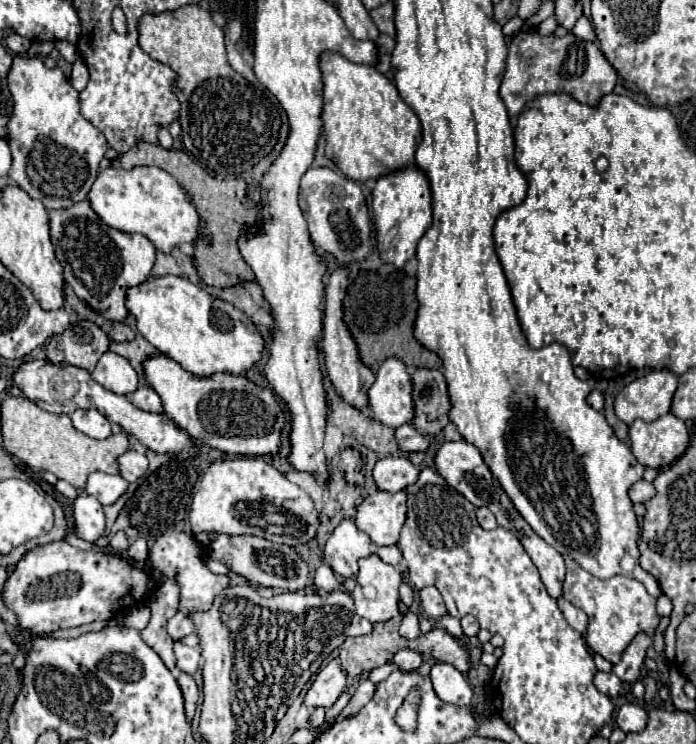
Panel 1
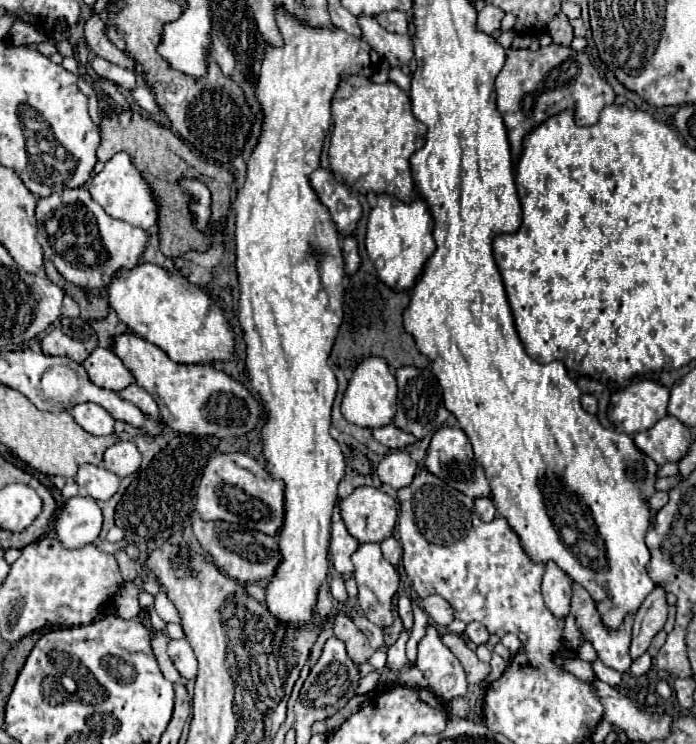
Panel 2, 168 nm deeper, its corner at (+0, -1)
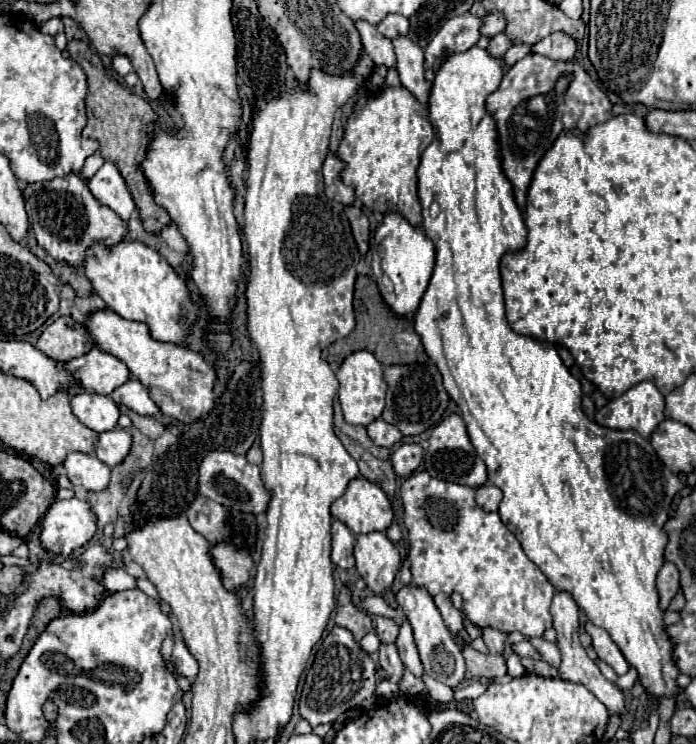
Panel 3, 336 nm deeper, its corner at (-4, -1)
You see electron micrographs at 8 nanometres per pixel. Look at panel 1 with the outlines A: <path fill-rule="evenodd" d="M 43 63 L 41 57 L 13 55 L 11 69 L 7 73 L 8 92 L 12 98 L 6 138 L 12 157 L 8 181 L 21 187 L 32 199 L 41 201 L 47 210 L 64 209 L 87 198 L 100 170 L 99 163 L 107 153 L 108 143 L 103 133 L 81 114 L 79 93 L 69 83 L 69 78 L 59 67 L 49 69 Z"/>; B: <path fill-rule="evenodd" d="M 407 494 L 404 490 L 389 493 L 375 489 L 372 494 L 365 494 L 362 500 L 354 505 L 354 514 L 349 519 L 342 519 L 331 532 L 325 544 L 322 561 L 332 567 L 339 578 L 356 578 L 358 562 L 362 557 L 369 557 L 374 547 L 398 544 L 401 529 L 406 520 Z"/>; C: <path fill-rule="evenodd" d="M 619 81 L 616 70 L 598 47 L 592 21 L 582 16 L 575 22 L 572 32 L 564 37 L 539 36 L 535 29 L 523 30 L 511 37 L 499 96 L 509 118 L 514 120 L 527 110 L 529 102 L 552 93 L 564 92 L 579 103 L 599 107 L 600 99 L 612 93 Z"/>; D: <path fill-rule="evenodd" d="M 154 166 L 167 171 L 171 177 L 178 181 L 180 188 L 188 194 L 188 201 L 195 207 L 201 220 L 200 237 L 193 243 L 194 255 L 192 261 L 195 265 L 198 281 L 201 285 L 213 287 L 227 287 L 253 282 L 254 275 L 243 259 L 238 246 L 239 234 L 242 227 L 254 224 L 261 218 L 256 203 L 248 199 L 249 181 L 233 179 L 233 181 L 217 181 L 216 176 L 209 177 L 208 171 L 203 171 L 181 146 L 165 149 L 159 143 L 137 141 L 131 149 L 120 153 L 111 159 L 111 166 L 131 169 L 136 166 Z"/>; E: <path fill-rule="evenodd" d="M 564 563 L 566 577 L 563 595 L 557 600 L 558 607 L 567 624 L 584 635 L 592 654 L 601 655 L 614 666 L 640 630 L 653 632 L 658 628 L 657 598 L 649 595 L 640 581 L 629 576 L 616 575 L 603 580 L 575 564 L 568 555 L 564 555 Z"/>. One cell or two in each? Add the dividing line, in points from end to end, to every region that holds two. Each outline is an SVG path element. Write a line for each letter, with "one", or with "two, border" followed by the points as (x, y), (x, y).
A: one
B: two, border (352, 515), (354, 525), (370, 539), (373, 547)
C: two, border (571, 32), (583, 40), (596, 41)
D: one
E: two, border (562, 595), (586, 614), (587, 625), (584, 634)

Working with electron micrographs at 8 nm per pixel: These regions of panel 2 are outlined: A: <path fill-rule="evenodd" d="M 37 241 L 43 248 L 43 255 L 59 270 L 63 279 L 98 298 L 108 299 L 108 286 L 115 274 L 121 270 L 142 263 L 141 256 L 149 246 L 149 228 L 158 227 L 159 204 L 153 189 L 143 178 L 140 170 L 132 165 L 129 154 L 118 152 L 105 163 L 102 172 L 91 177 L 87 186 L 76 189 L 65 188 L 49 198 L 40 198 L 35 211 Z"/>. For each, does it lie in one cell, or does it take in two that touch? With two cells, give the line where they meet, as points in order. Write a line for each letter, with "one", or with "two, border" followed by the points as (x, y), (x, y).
A: two, border (87, 186), (88, 193), (111, 216), (146, 230)

